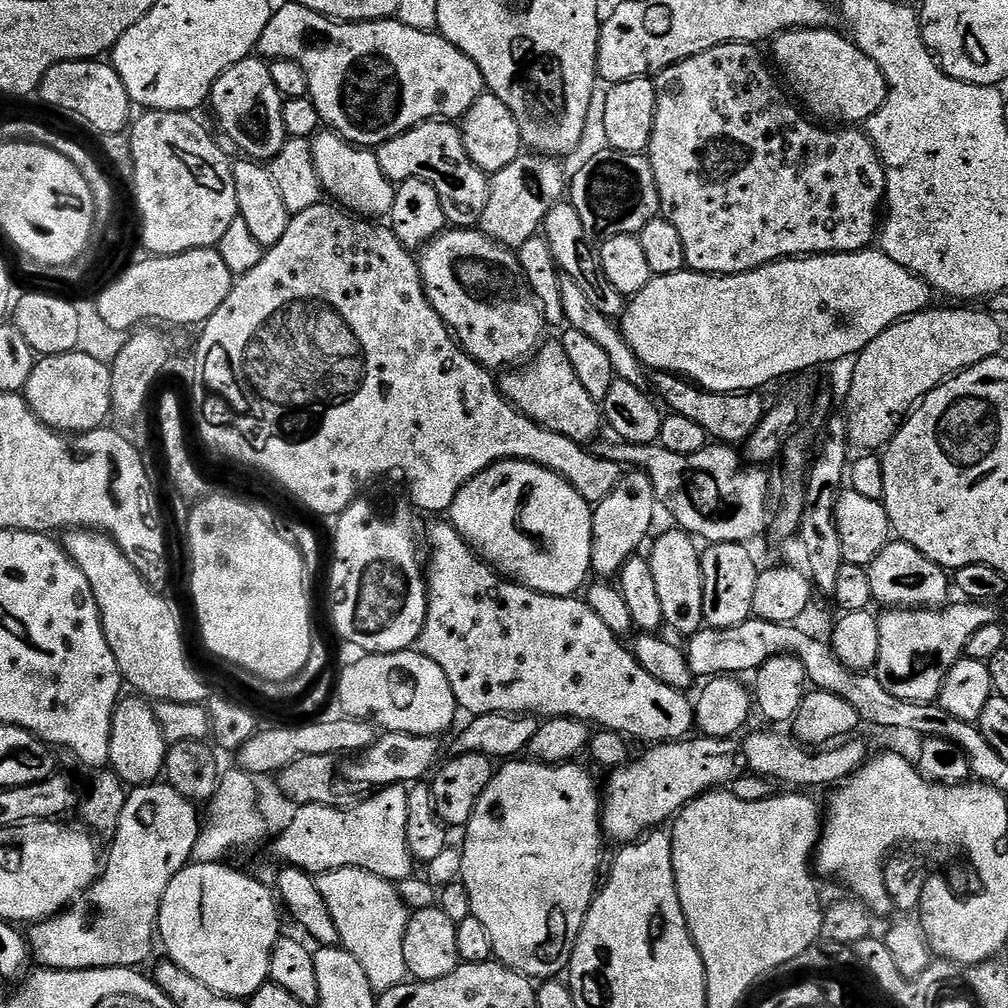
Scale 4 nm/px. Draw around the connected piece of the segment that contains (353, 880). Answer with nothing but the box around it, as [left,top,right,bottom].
[315,868,410,994]

